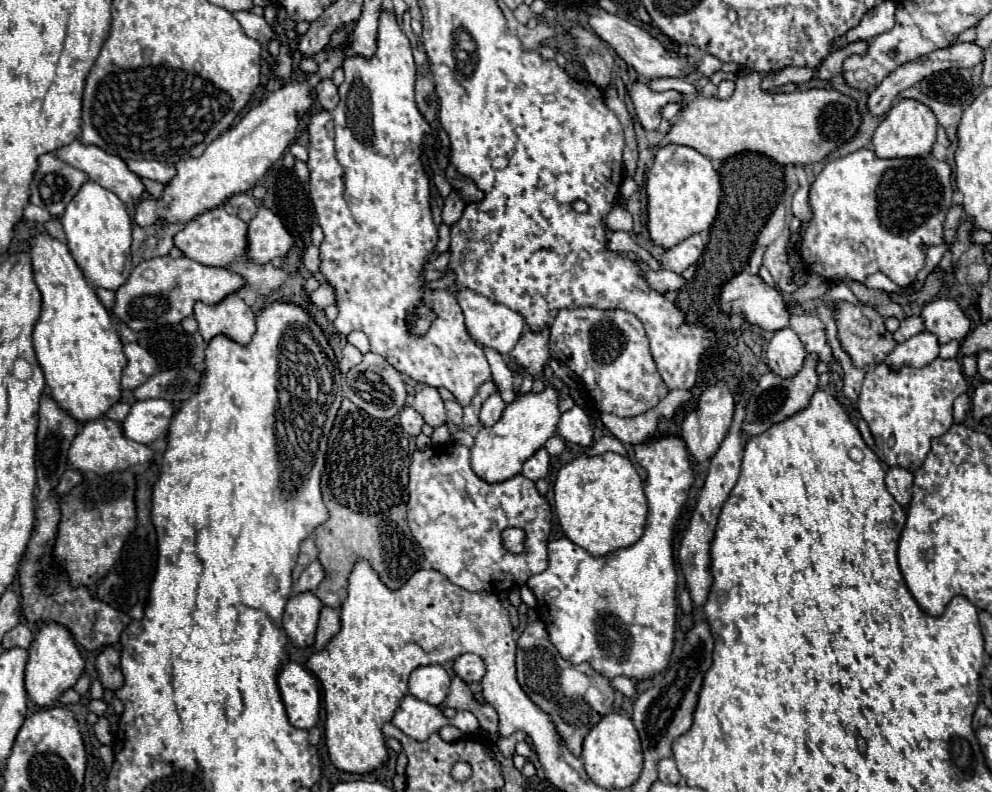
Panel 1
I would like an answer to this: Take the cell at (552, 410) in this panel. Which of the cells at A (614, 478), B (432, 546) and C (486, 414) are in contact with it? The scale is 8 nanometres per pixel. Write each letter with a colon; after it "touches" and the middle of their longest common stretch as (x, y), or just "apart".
A: apart
B: touches (486, 480)
C: touches (499, 418)

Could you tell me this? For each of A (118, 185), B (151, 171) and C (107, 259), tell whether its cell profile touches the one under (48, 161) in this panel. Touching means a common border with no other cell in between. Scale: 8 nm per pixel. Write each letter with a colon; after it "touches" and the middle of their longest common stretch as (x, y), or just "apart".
A: touches (71, 165)
B: apart
C: touches (73, 197)

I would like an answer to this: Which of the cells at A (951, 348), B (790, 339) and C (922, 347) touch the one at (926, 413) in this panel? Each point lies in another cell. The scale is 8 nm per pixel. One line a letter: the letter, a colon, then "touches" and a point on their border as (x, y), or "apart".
A: touches (948, 358)
B: apart
C: touches (909, 365)

